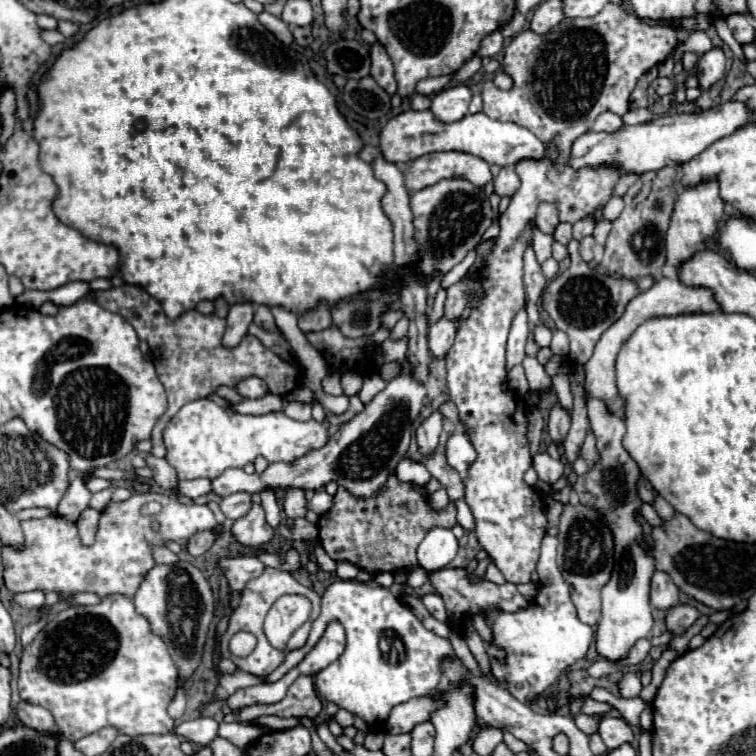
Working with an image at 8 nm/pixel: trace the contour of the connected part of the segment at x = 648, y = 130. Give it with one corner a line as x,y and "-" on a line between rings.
729,100
701,114
669,114
645,124
625,126
623,130
615,134
587,132
579,136
573,144
571,166
583,168
583,166
601,166
603,162
617,162
621,166
621,172
643,174
647,170
659,170
667,166
667,158
673,160
675,164
687,162
699,156
715,140
733,134
739,126
747,122
749,122
747,106
743,106
741,102

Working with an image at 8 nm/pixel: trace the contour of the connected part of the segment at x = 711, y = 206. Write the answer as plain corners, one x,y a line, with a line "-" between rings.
715,180
703,182
693,188
685,188
675,204
671,226
667,230
667,264
673,268
679,268
679,264
691,260
695,252
701,250
701,244
709,240
723,218
723,200
719,198
719,184

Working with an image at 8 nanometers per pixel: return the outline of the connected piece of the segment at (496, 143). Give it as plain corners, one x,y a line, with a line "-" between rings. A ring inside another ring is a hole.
407,110
401,112
399,116
391,118
383,130
381,130
381,150
383,158
393,164
407,164
423,154
429,152
445,152
445,150
457,150
457,152
467,152
473,156
483,158
489,164
497,166
513,166
515,162
523,158
541,158
545,154
543,142
531,134
527,128
511,122
501,122
501,120
491,120
487,114
477,112
477,114
467,114
457,122
445,124
435,120
431,110

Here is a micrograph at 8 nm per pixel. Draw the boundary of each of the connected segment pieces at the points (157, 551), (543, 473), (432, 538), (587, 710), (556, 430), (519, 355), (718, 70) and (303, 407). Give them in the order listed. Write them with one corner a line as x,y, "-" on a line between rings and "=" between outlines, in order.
165,546
156,547
153,549
153,558
159,564
174,565
179,561
177,554
173,554
171,550
167,550
=
541,452
533,458
533,468
539,476
539,480
543,480
545,484
555,484
561,476
563,476
563,464
559,460
553,460
547,452
=
433,528
427,532
423,542
417,548
417,562
429,570
445,568
457,554
457,538
447,528
=
585,698
585,706
581,712
583,714
607,714
607,712
611,712
611,706
603,704
603,702
595,702
591,698
=
559,402
549,412
549,434
553,442
563,442
571,426
571,412
565,410
=
521,310
511,324
509,340
507,340
507,370
521,364
525,358
525,342
527,342
529,326
527,326
527,312
=
713,48
701,56
697,72
701,90
709,90
715,82
719,82
725,76
725,62
725,54
719,48
=
287,402
285,410
283,410
289,418
293,420
311,420
311,404
301,404
301,402

